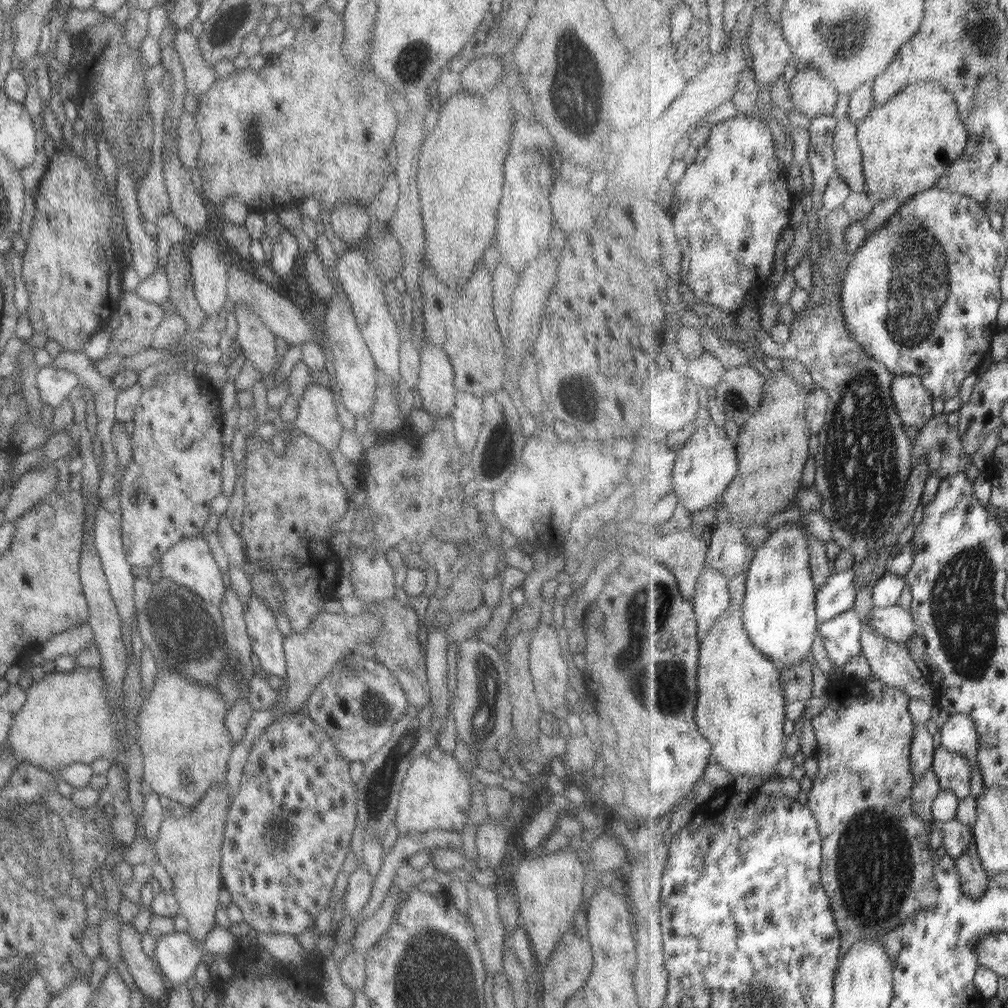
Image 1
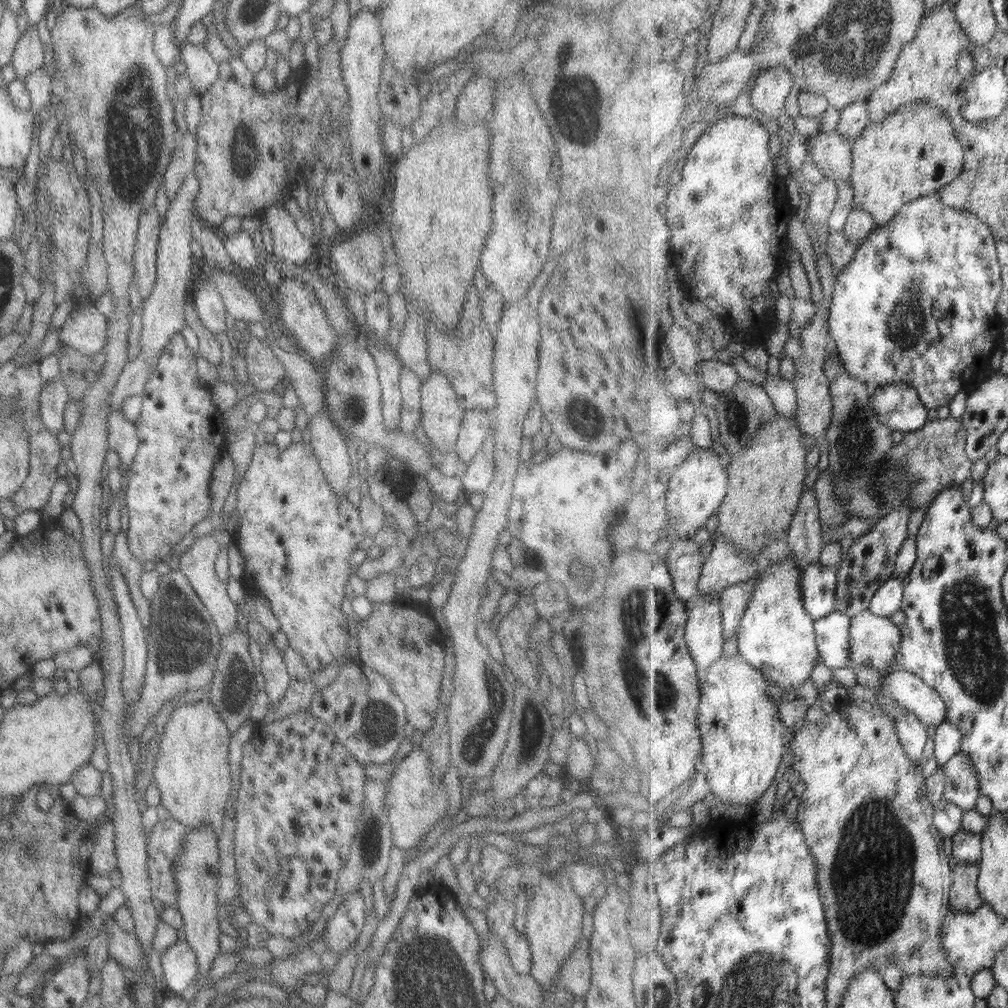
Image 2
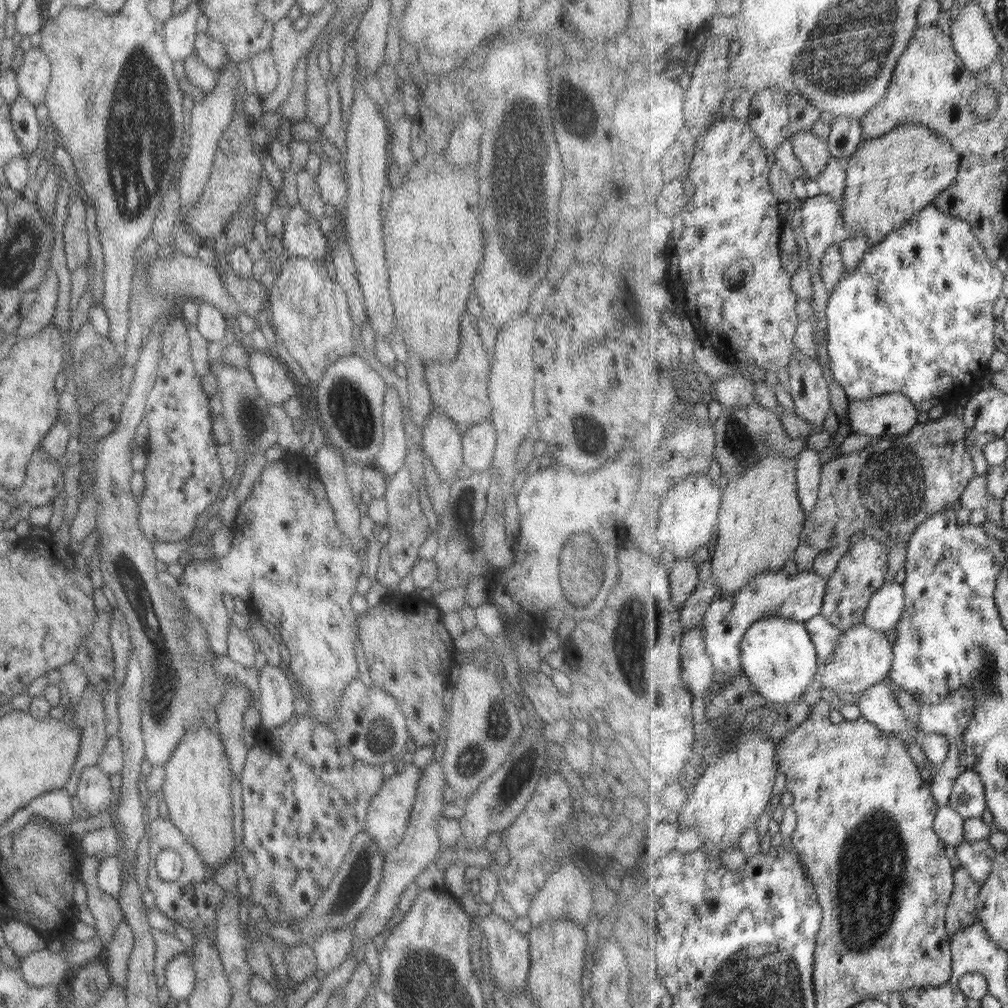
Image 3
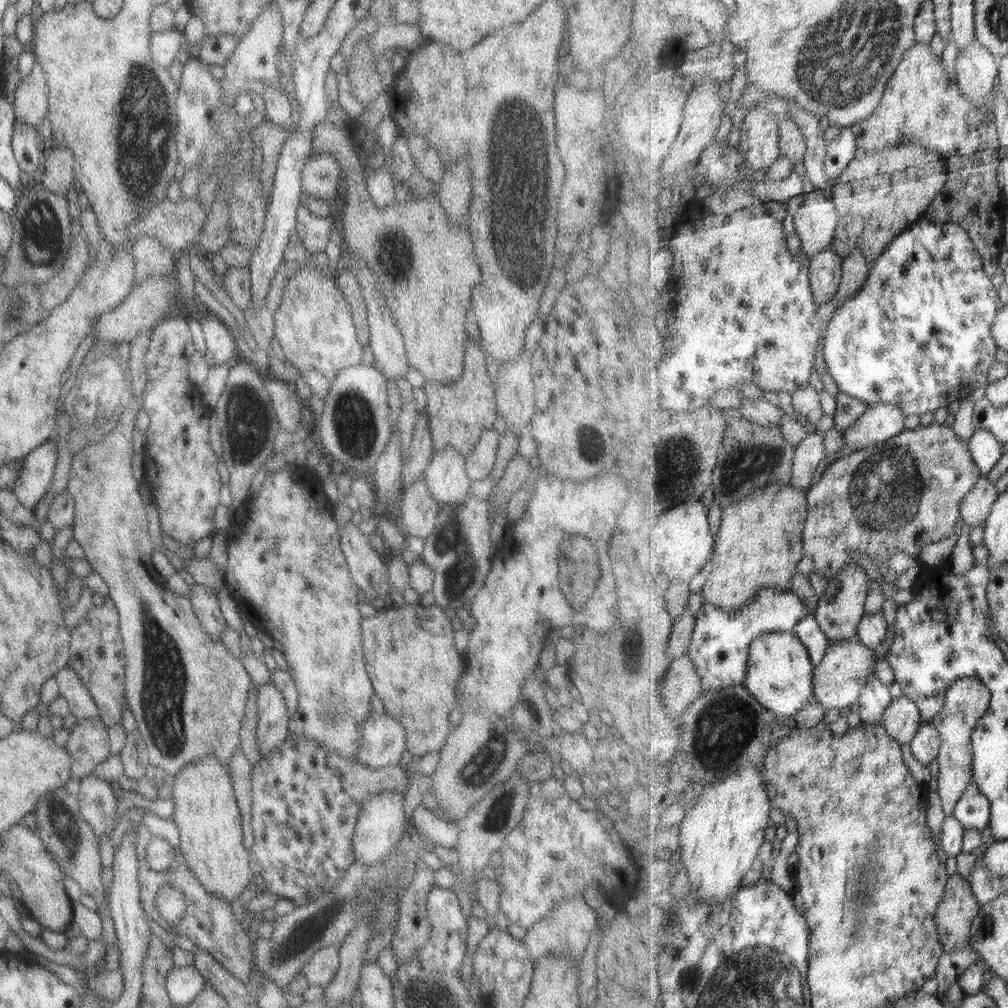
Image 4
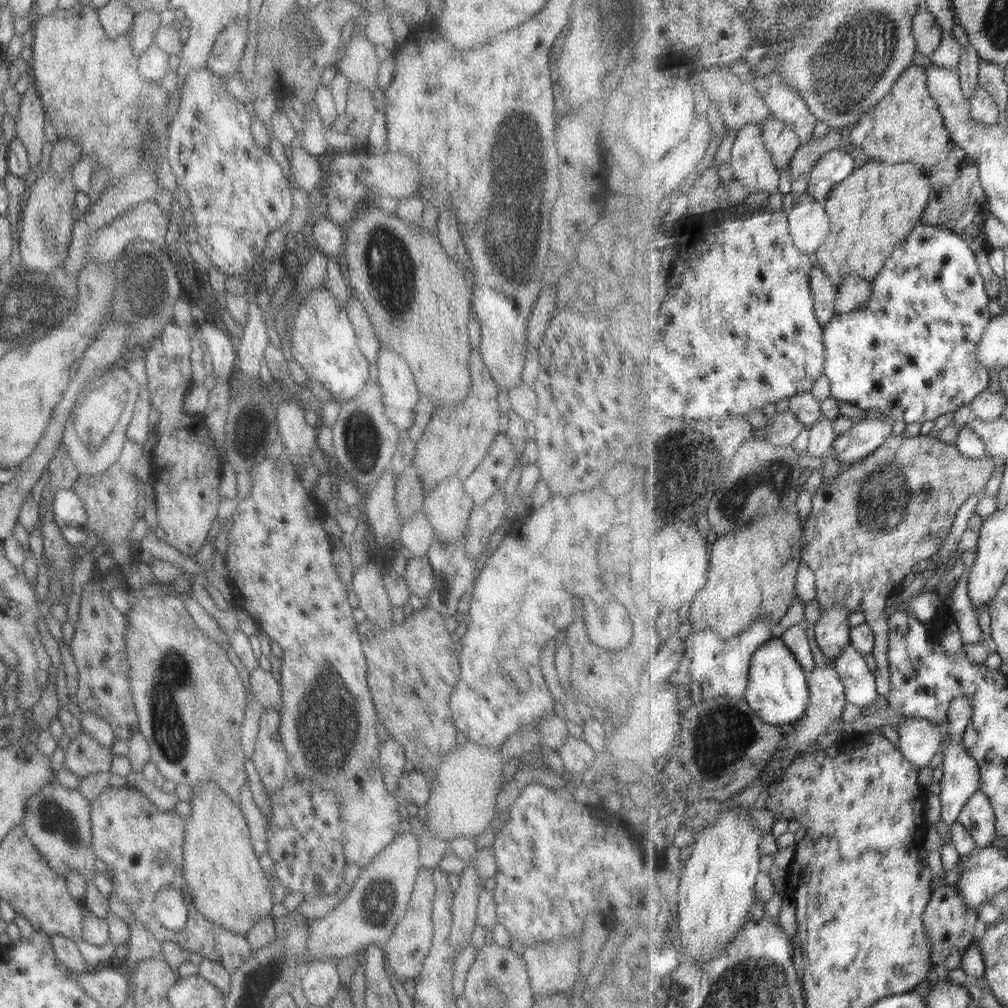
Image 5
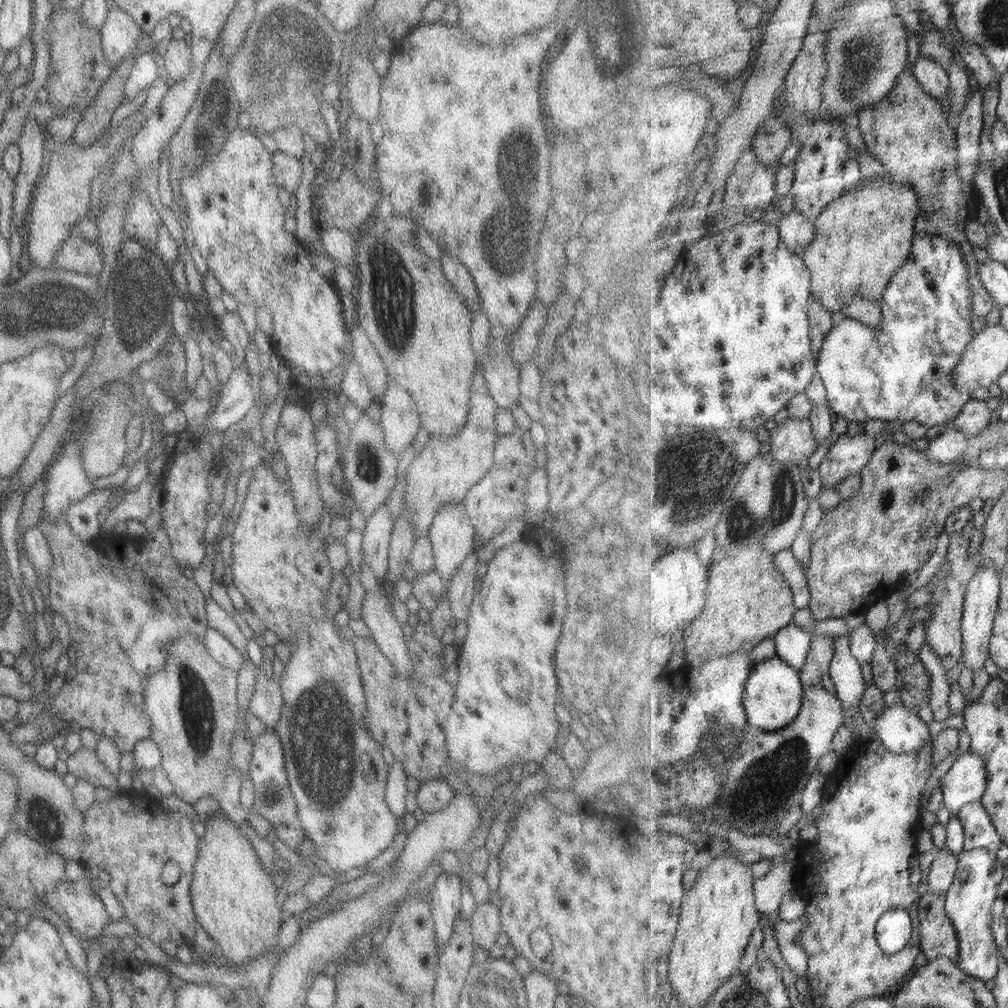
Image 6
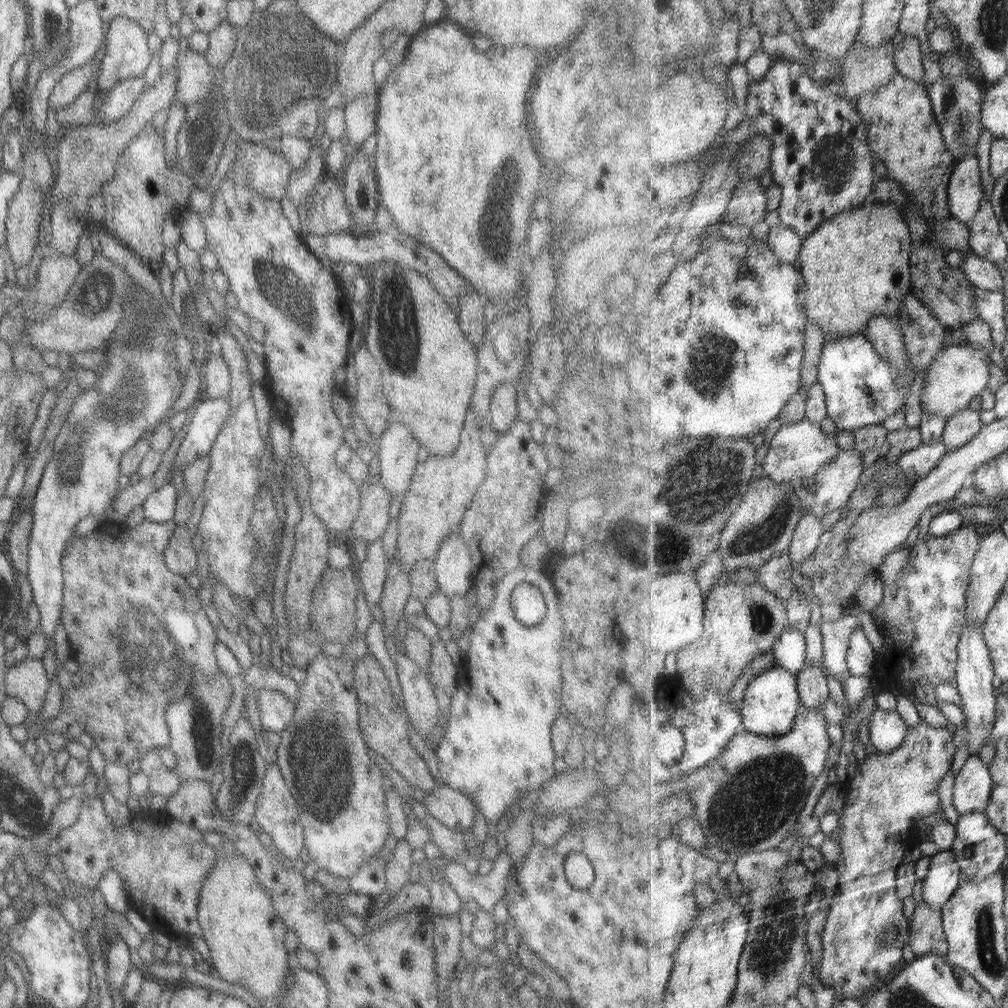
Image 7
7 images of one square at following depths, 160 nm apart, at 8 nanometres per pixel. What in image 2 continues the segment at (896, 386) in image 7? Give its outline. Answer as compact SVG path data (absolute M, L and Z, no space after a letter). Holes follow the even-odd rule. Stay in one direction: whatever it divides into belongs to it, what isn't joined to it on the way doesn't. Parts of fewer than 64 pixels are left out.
M939 194L923 196L903 206L899 214L889 225L877 227L859 246L854 254L854 259L836 276L836 283L832 290L832 303L829 312L829 331L831 339L836 342L837 351L841 355L841 361L847 369L847 373L871 388L884 385L909 385L919 393L919 397L927 409L938 409L949 405L953 398L966 388L967 382L975 378L981 370L987 370L991 364L991 358L995 353L999 342L1004 339L1003 328L1007 321L997 314L997 302L1003 292L1004 266L999 264L997 258L997 244L994 231L987 223L976 215L975 212L953 208L942 201Z

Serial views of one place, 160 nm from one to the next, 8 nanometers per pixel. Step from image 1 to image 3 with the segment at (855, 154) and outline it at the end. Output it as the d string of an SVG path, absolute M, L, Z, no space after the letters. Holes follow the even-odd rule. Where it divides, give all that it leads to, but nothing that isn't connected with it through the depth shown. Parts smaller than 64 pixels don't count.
M811 130L797 131L795 134L790 135L790 137L793 138L794 153L799 157L802 165L806 168L806 178L815 179L819 173L825 170L828 160L833 157L828 147L828 141L813 134Z

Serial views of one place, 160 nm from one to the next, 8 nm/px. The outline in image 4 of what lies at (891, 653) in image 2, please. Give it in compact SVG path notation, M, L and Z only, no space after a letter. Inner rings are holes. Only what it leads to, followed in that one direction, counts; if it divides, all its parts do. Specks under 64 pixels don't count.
M858 636L849 640L841 640L832 643L827 649L825 658L814 668L814 696L822 705L823 710L829 708L847 708L855 704L860 699L860 694L867 684L868 678L873 675L873 666L875 666L875 654L873 650L867 648Z

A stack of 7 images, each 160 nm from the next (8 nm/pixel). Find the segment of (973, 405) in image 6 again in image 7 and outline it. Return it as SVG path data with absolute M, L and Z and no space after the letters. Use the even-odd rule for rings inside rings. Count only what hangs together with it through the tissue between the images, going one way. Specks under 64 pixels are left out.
M968 408L949 418L942 434L944 445L948 450L969 444L979 434L983 426L979 412Z

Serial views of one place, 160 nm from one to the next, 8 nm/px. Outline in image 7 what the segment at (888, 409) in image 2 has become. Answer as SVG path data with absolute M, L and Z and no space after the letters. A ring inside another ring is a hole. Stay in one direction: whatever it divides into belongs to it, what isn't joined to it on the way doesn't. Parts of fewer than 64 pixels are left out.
M846 449L839 452L835 461L823 467L815 478L817 490L814 500L807 504L807 511L823 518L832 510L843 509L859 485L863 474L863 454L857 449Z

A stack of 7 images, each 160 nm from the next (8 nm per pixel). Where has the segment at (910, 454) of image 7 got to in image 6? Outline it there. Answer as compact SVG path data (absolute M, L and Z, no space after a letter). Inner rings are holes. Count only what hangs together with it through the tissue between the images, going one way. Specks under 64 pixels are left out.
M953 422L948 423L941 433L929 440L924 450L933 463L949 464L956 462L965 454L971 438L955 428Z

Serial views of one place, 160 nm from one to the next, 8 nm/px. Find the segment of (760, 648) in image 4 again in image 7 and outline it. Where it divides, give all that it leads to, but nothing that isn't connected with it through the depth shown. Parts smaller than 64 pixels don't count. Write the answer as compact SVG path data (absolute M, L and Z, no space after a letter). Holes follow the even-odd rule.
M779 666L754 676L744 691L740 710L744 726L749 732L759 736L783 737L794 728L801 712L798 677Z

